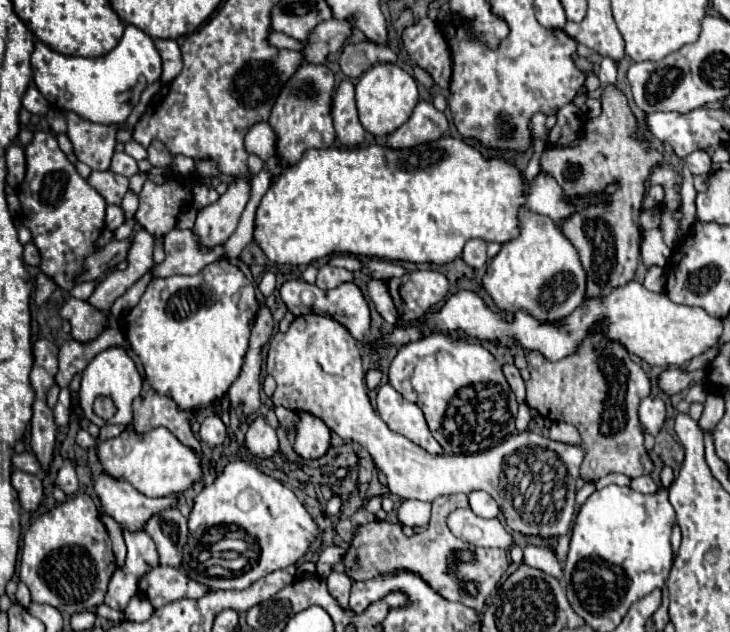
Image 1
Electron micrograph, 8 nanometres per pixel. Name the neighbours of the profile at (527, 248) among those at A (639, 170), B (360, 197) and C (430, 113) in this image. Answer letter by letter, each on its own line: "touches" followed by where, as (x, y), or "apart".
A: touches (579, 261)
B: touches (531, 212)
C: apart

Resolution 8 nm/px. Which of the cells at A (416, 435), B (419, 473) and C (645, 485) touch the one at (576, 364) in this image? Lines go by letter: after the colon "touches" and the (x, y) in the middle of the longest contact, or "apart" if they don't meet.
A: apart
B: touches (582, 460)
C: touches (640, 475)

